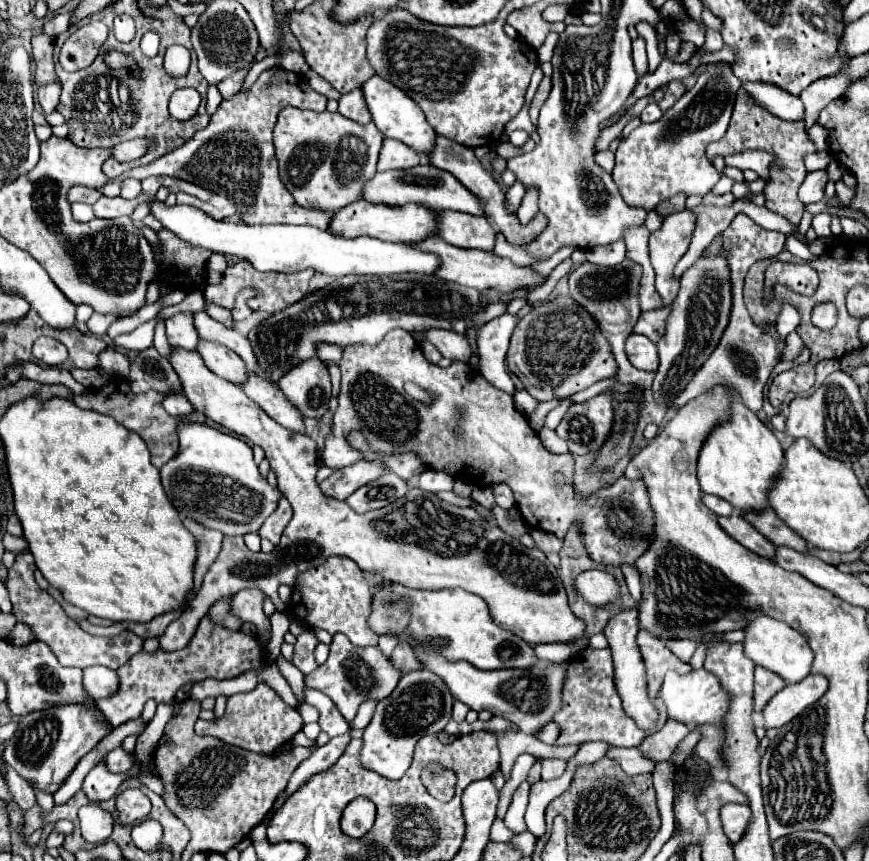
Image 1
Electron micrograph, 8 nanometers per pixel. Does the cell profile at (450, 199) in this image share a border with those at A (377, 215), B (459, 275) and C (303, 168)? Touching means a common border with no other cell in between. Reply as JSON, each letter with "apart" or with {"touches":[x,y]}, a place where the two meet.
{"A":{"touches":[398,205]},"B":"apart","C":{"touches":[365,185]}}

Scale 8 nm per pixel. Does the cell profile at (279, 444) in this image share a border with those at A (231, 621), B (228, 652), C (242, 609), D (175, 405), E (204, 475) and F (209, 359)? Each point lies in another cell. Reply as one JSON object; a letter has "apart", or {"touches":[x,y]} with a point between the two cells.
{"A":{"touches":[215,602]},"B":{"touches":[189,640]},"C":{"touches":[250,587]},"D":{"touches":[189,400]},"E":{"touches":[242,437]},"F":{"touches":[213,371]}}

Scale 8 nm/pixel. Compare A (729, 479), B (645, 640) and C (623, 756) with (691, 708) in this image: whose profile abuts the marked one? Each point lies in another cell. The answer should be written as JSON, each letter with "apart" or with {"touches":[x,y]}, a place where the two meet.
{"A":"apart","B":{"touches":[661,686]},"C":"apart"}

